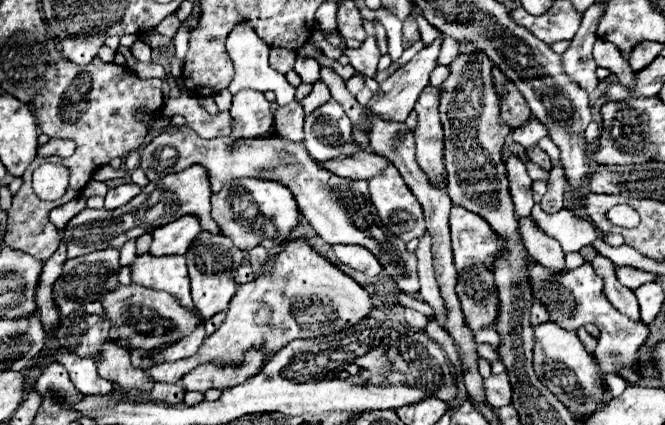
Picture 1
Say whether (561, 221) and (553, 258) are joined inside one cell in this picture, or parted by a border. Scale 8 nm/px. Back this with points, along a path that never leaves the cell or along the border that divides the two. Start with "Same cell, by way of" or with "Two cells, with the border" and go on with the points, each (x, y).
Two cells, with the border (531, 217), (535, 227), (538, 227), (545, 235), (550, 236), (551, 239), (557, 240), (557, 243), (560, 243), (565, 253)

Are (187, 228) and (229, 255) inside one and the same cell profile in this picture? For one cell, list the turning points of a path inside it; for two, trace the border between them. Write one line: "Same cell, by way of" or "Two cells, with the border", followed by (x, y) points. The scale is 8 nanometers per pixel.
Two cells, with the border (185, 255), (188, 251), (188, 248), (192, 245), (194, 238), (202, 231)

